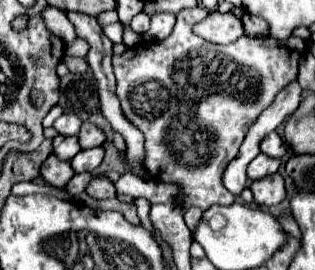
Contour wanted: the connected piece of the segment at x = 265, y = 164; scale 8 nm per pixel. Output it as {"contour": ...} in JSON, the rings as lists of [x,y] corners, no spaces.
{"contour":[[[259,153],[259,155],[249,163],[249,167],[247,167],[247,177],[249,177],[251,181],[263,179],[263,177],[267,177],[267,175],[277,173],[279,165],[281,165],[281,159],[273,159],[273,157],[267,157],[267,155]]]}

